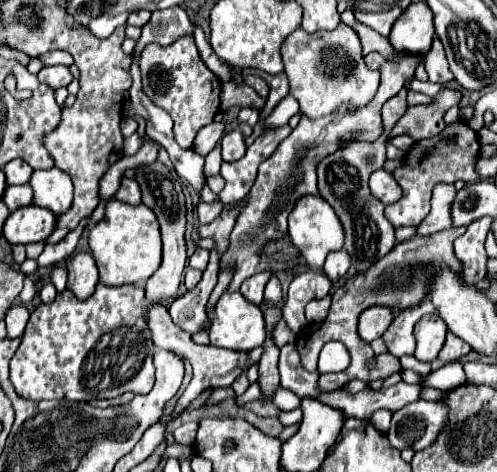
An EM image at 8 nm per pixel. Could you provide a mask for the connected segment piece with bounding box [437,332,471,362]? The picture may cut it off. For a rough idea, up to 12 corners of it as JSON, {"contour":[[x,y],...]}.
{"contour":[[447,332],[439,352],[441,362],[453,362],[469,354],[469,344]]}

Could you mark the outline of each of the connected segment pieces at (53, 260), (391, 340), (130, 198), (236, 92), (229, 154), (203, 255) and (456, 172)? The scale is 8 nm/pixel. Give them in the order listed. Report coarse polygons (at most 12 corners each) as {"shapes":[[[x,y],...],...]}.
{"shapes":[[[87,220],[57,244],[45,244],[39,266],[71,258]],[[429,300],[401,310],[383,340],[397,358],[415,352],[415,322],[435,312]],[[123,178],[115,198],[141,204],[141,190],[135,180]],[[225,82],[221,110],[263,110],[265,100],[247,84]],[[241,130],[221,140],[223,160],[239,160],[247,146]],[[197,248],[189,266],[205,270],[209,252]],[[467,122],[417,140],[391,174],[395,226],[419,226],[437,182],[479,178]]]}

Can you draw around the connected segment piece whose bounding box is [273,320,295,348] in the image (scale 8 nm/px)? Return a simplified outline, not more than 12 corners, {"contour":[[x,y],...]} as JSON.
{"contour":[[283,320],[275,326],[275,344],[279,348],[295,340],[295,334]]}

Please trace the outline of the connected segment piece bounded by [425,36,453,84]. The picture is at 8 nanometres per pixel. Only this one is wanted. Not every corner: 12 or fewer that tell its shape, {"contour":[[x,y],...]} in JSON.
{"contour":[[437,36],[425,56],[431,82],[443,84],[453,78],[443,46]]}

